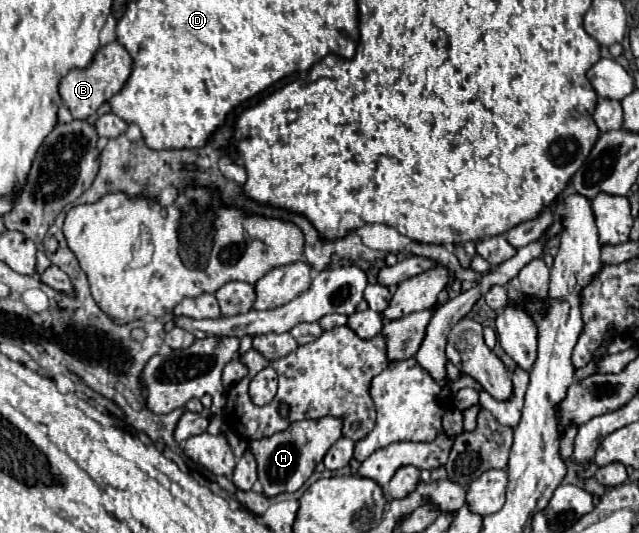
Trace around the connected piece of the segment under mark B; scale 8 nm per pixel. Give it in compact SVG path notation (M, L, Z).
M109 42L95 52L95 58L87 68L73 68L67 76L59 80L61 100L69 108L73 118L85 120L93 116L103 102L107 102L113 94L117 94L123 88L125 80L131 74L131 68L133 68L133 60L127 54L127 50L119 42Z

